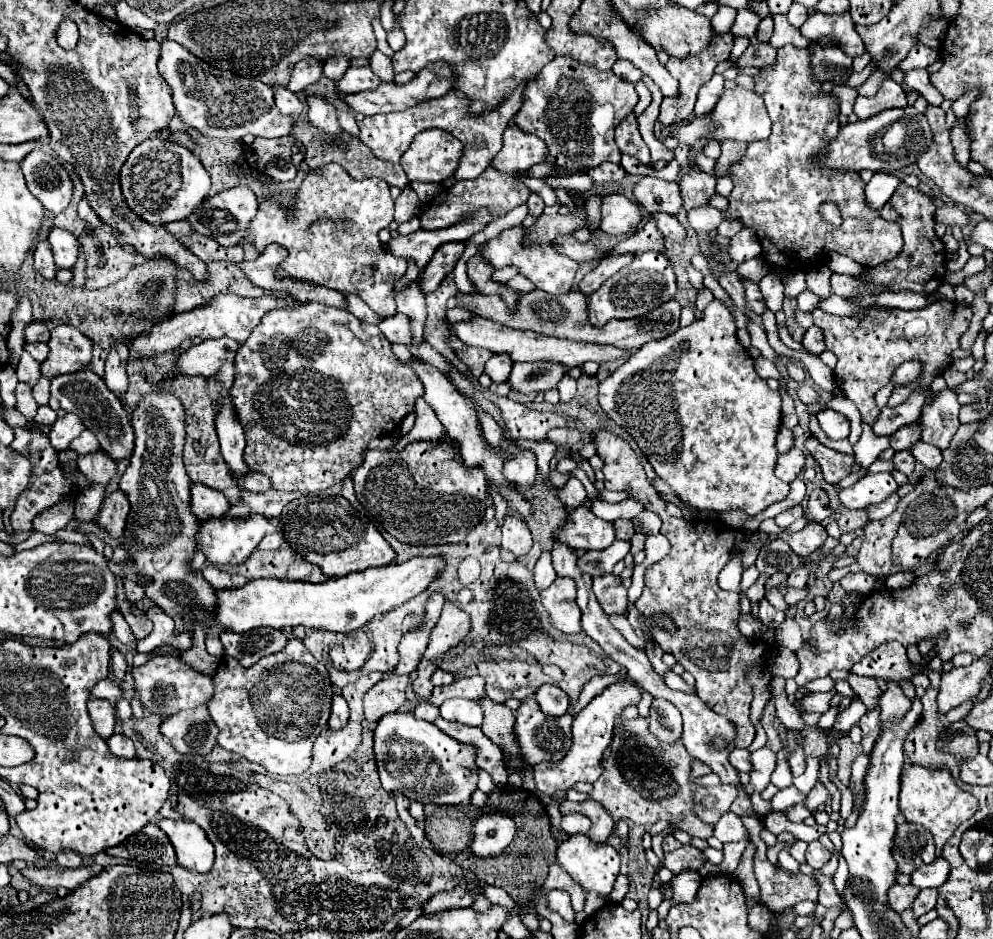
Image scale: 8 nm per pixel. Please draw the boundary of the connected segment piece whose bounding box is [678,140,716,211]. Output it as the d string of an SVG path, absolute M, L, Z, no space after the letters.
M700 140L698 144L694 144L690 148L686 174L678 182L680 192L682 192L683 208L686 211L706 204L710 200L710 196L716 194L716 190L714 190L716 178L703 172L694 160L694 156L701 152L704 146L706 146L706 140Z

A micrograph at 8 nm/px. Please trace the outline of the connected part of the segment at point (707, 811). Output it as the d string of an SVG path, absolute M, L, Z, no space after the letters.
M690 778L690 788L692 788L692 804L694 804L692 810L704 824L716 824L720 816L728 812L732 800L736 798L736 788L726 784L700 786Z

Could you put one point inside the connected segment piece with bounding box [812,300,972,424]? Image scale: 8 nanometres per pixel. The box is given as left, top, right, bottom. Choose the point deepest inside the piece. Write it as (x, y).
(870, 347)

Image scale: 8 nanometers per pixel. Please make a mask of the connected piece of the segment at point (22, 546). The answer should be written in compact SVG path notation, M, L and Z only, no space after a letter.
M34 532L25 541L12 545L12 547L14 548L15 552L18 553L23 550L34 548L46 542L62 543L62 541L57 539L54 535L45 535L40 532Z

